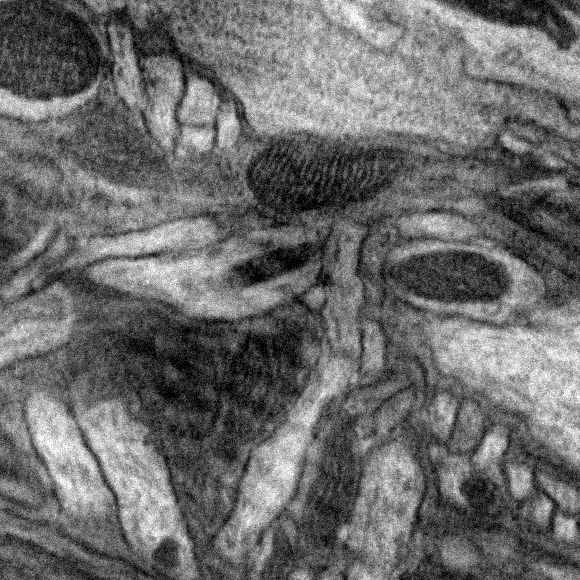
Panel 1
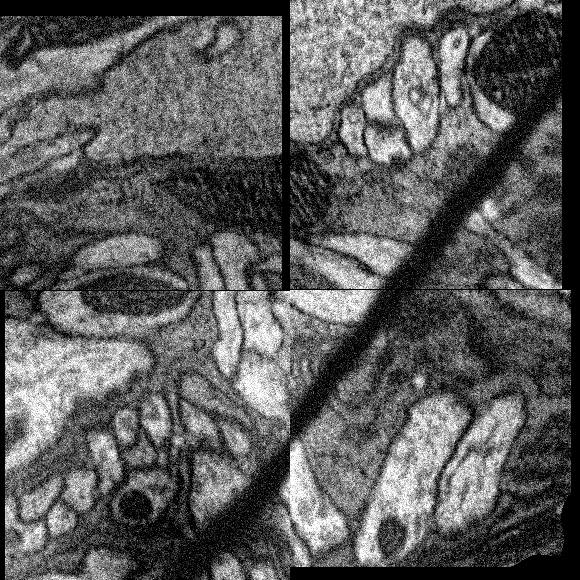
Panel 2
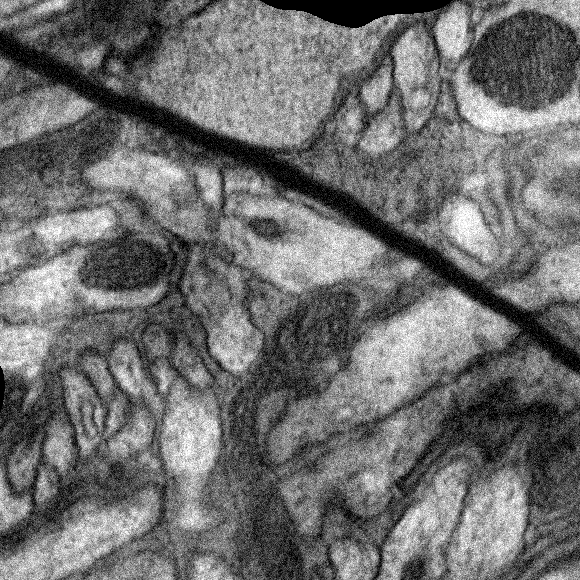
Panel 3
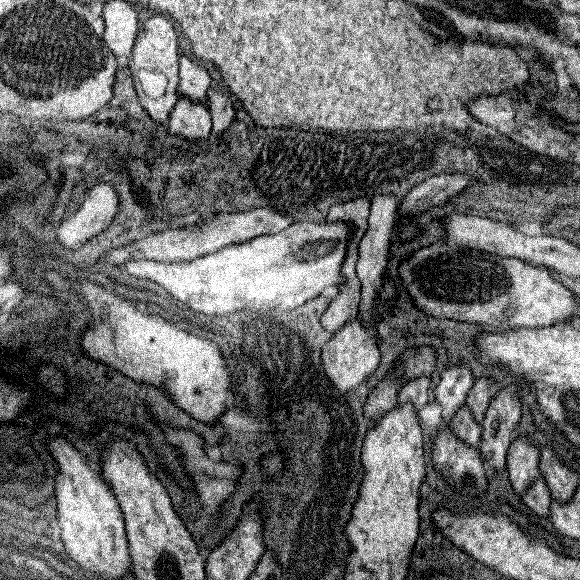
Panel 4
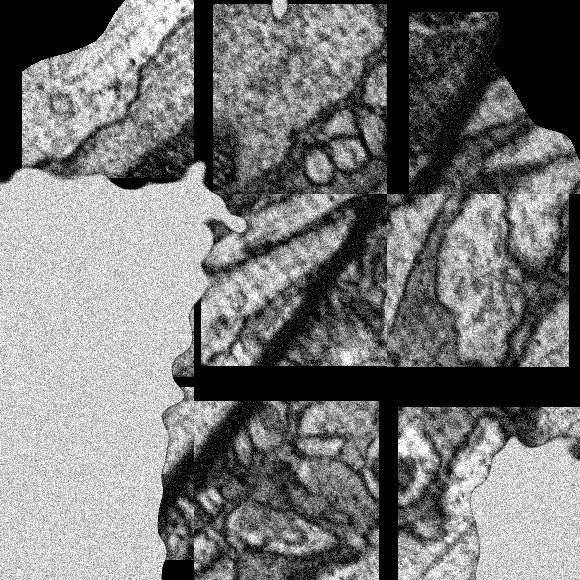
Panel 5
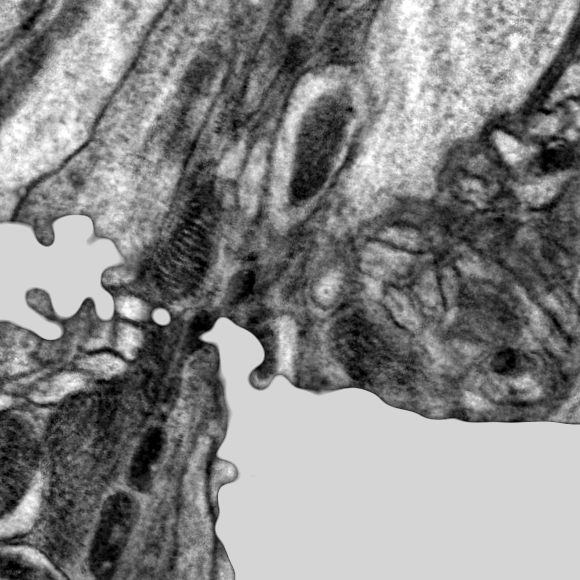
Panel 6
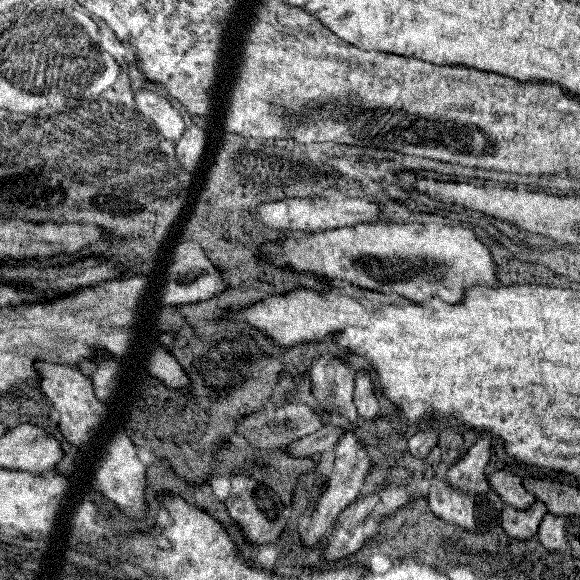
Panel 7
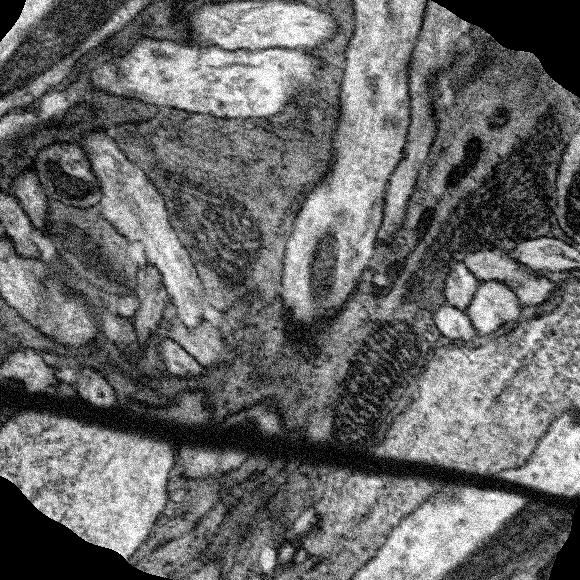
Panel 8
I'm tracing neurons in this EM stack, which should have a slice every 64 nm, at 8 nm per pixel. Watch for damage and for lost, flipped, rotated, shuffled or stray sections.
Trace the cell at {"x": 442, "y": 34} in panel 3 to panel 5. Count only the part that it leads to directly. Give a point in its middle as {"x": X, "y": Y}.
{"x": 376, "y": 96}

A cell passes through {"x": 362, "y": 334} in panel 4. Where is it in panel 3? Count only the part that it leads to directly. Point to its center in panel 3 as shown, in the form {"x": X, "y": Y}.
{"x": 216, "y": 291}

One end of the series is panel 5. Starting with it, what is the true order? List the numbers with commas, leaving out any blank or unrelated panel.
5, 7, 6, 8, 1, 2, 4, 3

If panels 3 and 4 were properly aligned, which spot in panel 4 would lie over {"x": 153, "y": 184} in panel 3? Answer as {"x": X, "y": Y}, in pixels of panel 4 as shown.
{"x": 437, "y": 202}

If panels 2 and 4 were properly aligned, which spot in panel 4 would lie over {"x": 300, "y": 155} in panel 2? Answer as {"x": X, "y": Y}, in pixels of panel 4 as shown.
{"x": 276, "y": 143}

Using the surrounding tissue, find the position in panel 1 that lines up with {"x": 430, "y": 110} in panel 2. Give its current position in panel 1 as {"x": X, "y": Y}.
{"x": 148, "y": 96}

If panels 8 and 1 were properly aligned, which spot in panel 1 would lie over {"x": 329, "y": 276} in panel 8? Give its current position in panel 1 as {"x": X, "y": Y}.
{"x": 242, "y": 267}

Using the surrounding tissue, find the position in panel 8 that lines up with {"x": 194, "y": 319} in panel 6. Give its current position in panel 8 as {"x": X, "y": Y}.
{"x": 387, "y": 297}

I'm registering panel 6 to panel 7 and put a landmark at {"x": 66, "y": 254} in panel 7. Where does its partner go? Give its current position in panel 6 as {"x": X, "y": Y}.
{"x": 176, "y": 517}

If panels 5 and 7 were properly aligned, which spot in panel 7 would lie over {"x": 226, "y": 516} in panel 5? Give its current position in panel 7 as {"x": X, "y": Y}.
{"x": 417, "y": 465}

